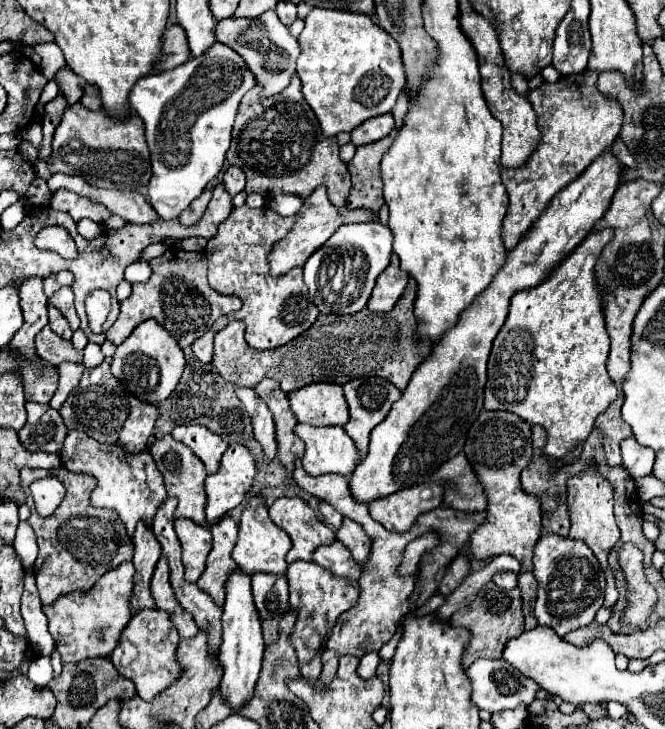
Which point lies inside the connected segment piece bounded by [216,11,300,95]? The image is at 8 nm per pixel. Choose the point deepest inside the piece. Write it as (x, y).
(270, 51)

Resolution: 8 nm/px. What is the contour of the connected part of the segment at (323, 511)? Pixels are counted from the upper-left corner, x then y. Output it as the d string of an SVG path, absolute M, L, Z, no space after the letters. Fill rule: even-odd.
M322 503L320 505L320 515L324 517L324 521L334 527L334 529L340 529L342 527L342 521L344 521L344 515L340 511L336 511L334 507L330 507L328 503Z

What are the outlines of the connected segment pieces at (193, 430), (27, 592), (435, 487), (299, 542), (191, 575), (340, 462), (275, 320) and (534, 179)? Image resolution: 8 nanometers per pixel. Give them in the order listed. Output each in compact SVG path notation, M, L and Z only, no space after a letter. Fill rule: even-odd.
M180 425L172 431L172 437L188 445L194 451L194 455L206 465L208 473L218 471L220 459L228 449L228 443L224 443L218 435L214 435L202 425Z
M26 575L24 581L24 595L22 595L22 619L26 623L28 641L38 655L50 655L54 649L54 639L48 631L48 619L44 615L40 595L34 583L34 575Z
M438 483L414 485L394 495L376 499L370 503L370 515L390 531L408 531L422 513L436 509L442 503L444 489Z
M280 497L270 505L270 519L292 539L286 561L310 561L312 551L320 545L334 543L334 529L326 527L320 515L300 497Z
M176 519L174 529L182 543L182 563L186 569L186 581L196 583L204 571L204 563L212 547L212 535L206 527L200 527L190 519Z
M298 423L294 431L306 443L302 465L310 475L348 475L356 469L360 451L356 443L346 435L344 427L312 427Z
M236 207L230 217L220 223L216 237L206 245L208 259L208 283L222 295L236 295L242 299L242 309L230 313L228 319L240 319L246 323L246 339L254 349L276 349L286 345L300 333L304 333L318 315L316 305L308 299L306 285L302 281L302 267L290 269L286 275L270 275L270 251L286 233L294 227L294 217L282 217L270 207L252 209Z
M586 69L584 73L564 75L556 83L542 83L540 88L529 92L527 99L539 116L541 141L522 167L501 169L502 183L506 185L510 197L502 229L508 251L514 249L514 245L530 231L552 197L568 183L578 179L582 171L618 139L622 127L622 105L618 99L606 97L598 91L596 77L598 71ZM538 153L542 153L540 159Z

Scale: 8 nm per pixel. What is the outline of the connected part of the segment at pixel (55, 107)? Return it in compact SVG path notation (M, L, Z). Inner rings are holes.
M58 95L56 99L52 99L46 107L44 107L44 113L42 113L42 129L44 129L44 143L42 143L42 149L40 149L40 159L46 159L50 155L50 141L52 141L52 135L54 135L54 129L56 125L60 123L60 117L62 117L62 111L68 107L68 101L64 95Z

